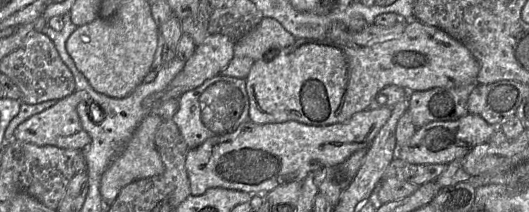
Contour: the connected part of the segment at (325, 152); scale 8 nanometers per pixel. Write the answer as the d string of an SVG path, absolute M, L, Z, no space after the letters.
M392 108L365 109L348 120L333 125L314 126L296 121L256 124L247 121L229 134L214 136L196 148L190 149L186 157L186 170L190 181L191 195L200 196L210 188L225 188L247 193L266 194L279 185L303 182L311 172L318 174L324 167L342 163L354 152L367 149L380 128L391 115Z

